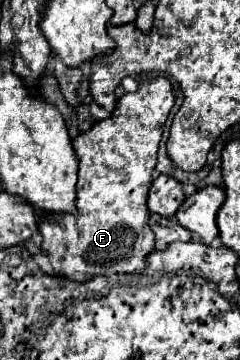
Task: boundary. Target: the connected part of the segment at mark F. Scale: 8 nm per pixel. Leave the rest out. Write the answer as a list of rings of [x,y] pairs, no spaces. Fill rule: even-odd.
[[[155,77],[139,83],[135,93],[125,93],[109,119],[95,123],[87,133],[79,133],[73,141],[79,157],[79,181],[77,181],[77,213],[57,217],[45,215],[39,223],[43,233],[41,249],[49,255],[57,275],[71,281],[87,281],[95,275],[113,273],[141,273],[147,267],[147,255],[155,249],[155,235],[149,227],[147,195],[153,181],[153,169],[157,165],[157,149],[163,135],[163,125],[175,103],[173,87],[165,77]]]

